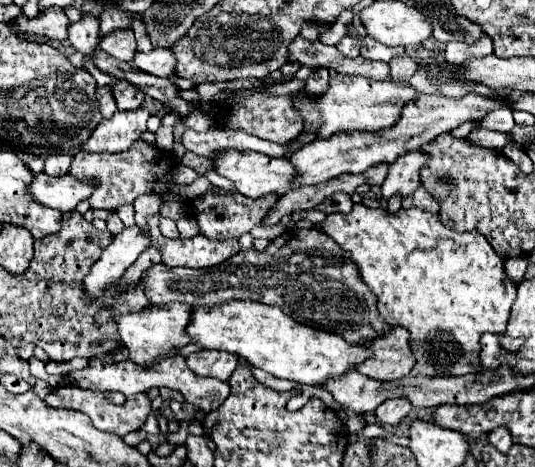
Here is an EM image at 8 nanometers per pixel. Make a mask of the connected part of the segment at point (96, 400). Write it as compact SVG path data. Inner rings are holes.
M60 386L56 390L52 390L44 402L48 406L54 406L54 408L72 408L72 410L78 410L78 412L84 412L92 424L98 428L98 430L104 430L104 432L110 432L110 434L118 434L118 436L124 436L128 432L136 432L144 426L150 410L152 410L152 402L148 398L148 392L140 392L132 398L128 398L122 406L114 406L112 402L108 402L104 395L99 392L92 392L90 390L82 390L77 386Z

